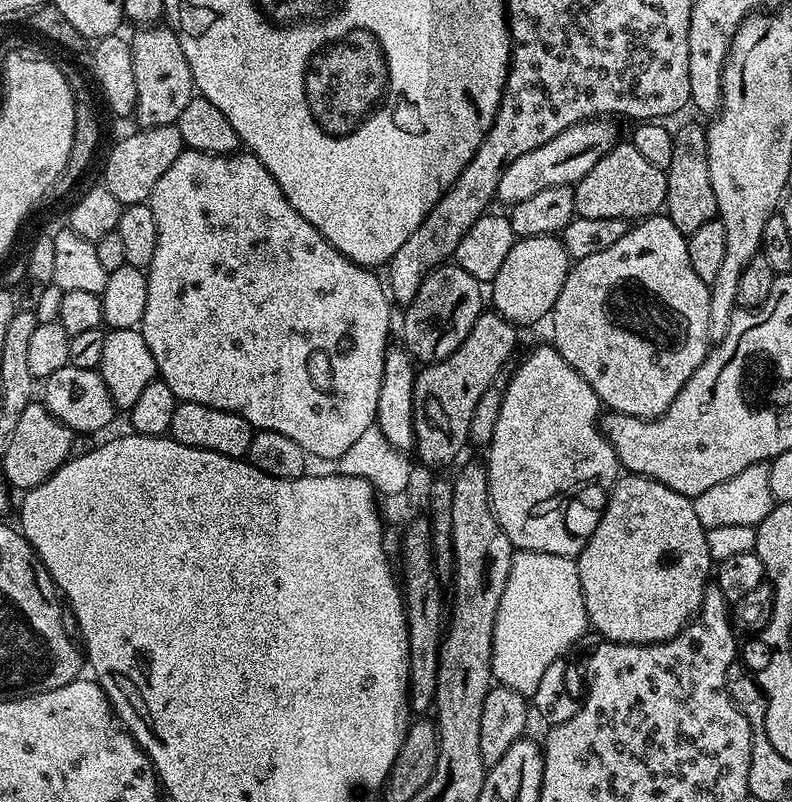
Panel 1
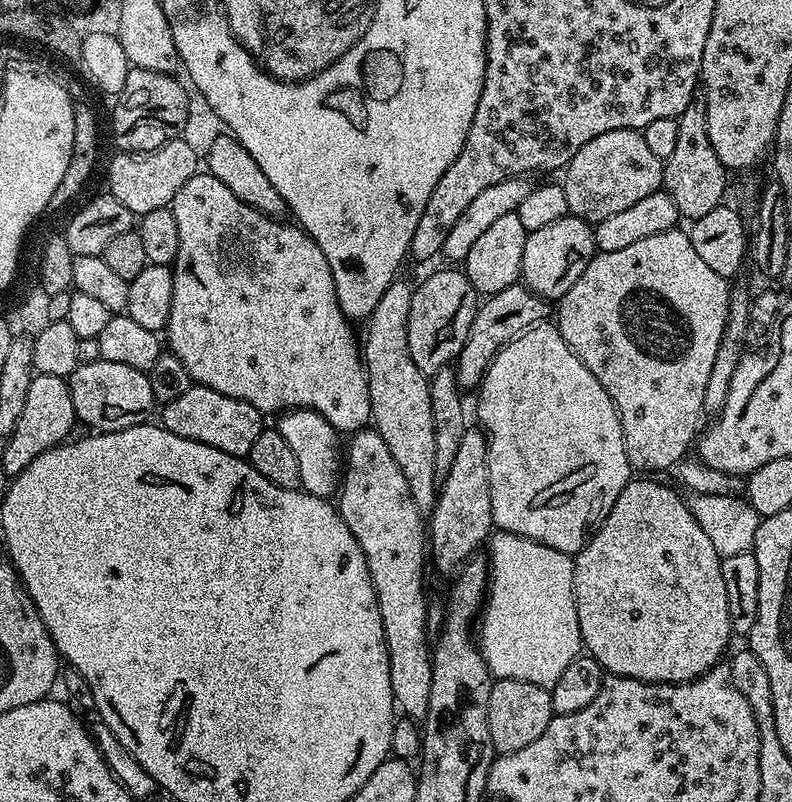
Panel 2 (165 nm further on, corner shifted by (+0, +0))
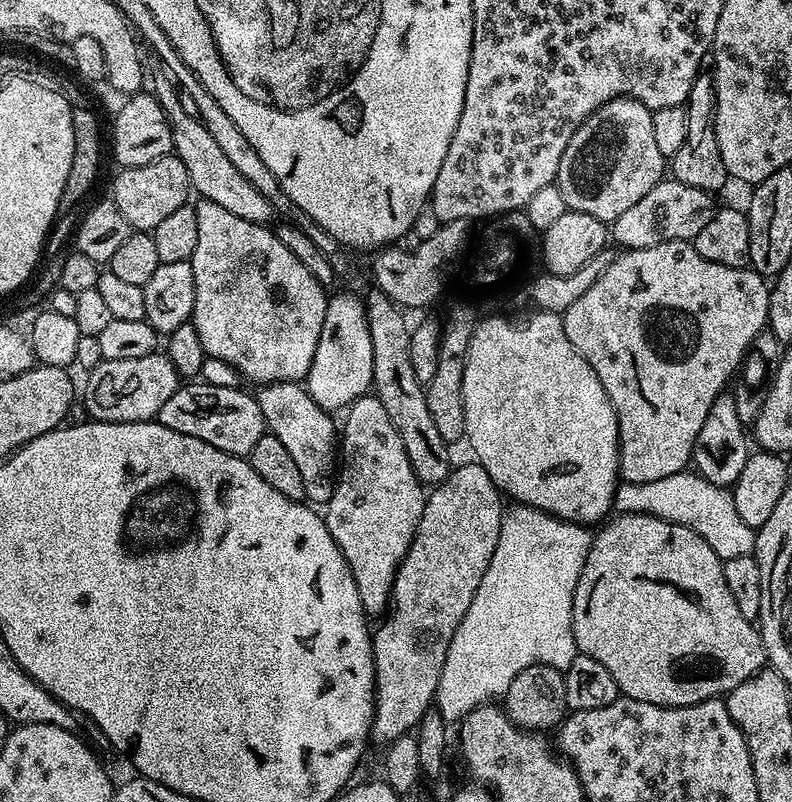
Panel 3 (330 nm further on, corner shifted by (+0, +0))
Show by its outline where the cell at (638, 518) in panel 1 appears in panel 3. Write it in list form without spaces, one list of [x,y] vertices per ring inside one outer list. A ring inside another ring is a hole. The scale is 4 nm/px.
[[[626,512],[617,517],[617,520],[609,519],[609,524],[600,533],[595,533],[592,547],[588,549],[588,557],[582,566],[582,574],[576,583],[572,599],[572,637],[576,639],[577,649],[583,655],[602,662],[627,699],[650,702],[663,708],[685,708],[703,700],[723,697],[761,671],[765,667],[766,657],[757,625],[746,619],[742,610],[738,610],[738,602],[734,602],[734,594],[730,594],[730,586],[726,586],[724,561],[718,554],[714,554],[712,547],[685,524],[673,524],[671,520],[649,516],[646,512]]]

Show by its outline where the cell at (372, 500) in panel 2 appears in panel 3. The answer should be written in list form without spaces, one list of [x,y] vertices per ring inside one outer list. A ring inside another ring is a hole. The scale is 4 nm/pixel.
[[[374,394],[360,396],[352,401],[347,412],[344,432],[342,428],[342,439],[338,444],[339,451],[342,453],[342,463],[338,468],[336,489],[328,499],[323,518],[328,523],[334,542],[346,558],[348,569],[354,578],[354,586],[358,586],[358,598],[362,602],[365,613],[369,617],[380,618],[390,607],[392,583],[396,571],[400,569],[400,563],[404,561],[412,545],[416,527],[422,518],[426,492],[420,481],[416,479],[414,470],[410,466],[410,458],[406,458],[402,438],[398,438],[398,430],[394,430],[390,422],[390,414],[386,414],[386,406],[382,406],[379,398]]]

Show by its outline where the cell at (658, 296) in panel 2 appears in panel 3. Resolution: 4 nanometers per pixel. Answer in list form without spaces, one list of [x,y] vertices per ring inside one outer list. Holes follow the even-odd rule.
[[[671,240],[649,248],[624,250],[620,254],[621,256],[617,255],[612,265],[600,275],[598,282],[594,282],[594,286],[590,286],[590,290],[586,290],[586,294],[582,294],[582,298],[574,302],[574,306],[564,311],[562,319],[566,338],[570,338],[570,346],[574,346],[574,350],[578,350],[582,358],[586,358],[594,374],[598,374],[598,382],[602,382],[616,411],[616,421],[620,431],[619,475],[629,484],[645,484],[658,482],[658,478],[666,478],[675,472],[683,472],[689,467],[692,447],[698,438],[698,430],[702,430],[702,422],[706,422],[706,414],[710,414],[710,406],[714,398],[718,398],[720,393],[725,391],[727,384],[724,383],[731,378],[735,368],[737,371],[741,367],[748,348],[755,344],[757,336],[765,331],[768,323],[770,288],[765,277],[759,272],[752,271],[751,267],[731,268],[722,266],[718,262],[710,262],[702,258],[702,254],[698,254],[695,243],[687,240]]]

